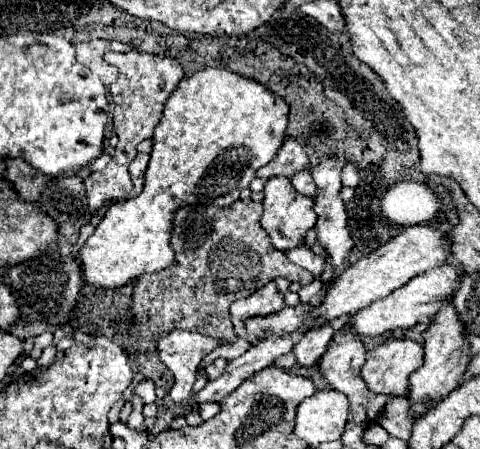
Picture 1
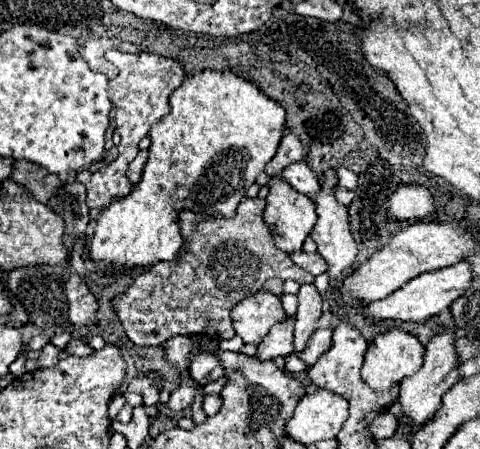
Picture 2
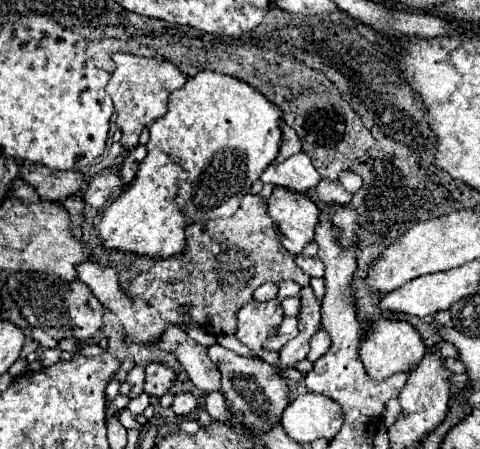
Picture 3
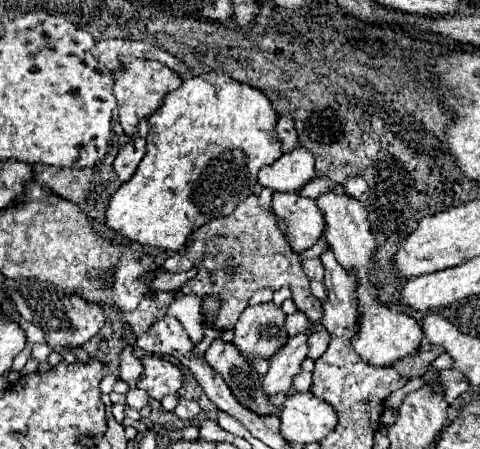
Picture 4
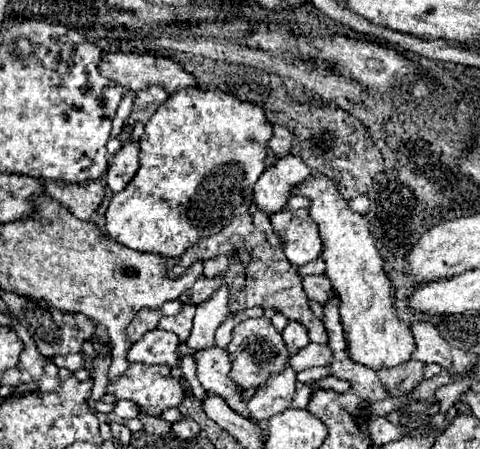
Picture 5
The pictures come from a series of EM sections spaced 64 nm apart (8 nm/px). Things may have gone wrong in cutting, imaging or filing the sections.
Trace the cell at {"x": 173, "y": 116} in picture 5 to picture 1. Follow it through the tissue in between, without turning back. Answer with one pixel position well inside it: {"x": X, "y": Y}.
{"x": 218, "y": 128}

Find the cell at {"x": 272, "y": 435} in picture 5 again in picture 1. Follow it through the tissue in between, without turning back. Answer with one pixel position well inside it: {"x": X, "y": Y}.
{"x": 321, "y": 419}

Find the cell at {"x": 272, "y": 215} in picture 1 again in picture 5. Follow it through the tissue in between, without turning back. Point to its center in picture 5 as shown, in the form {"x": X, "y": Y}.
{"x": 303, "y": 242}

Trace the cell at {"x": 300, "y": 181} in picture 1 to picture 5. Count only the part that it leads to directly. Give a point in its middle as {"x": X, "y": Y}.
{"x": 271, "y": 192}

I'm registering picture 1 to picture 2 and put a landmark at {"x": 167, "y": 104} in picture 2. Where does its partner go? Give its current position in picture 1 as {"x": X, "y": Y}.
{"x": 167, "y": 104}

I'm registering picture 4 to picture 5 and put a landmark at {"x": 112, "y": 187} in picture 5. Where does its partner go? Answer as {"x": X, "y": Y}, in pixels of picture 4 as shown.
{"x": 117, "y": 175}

